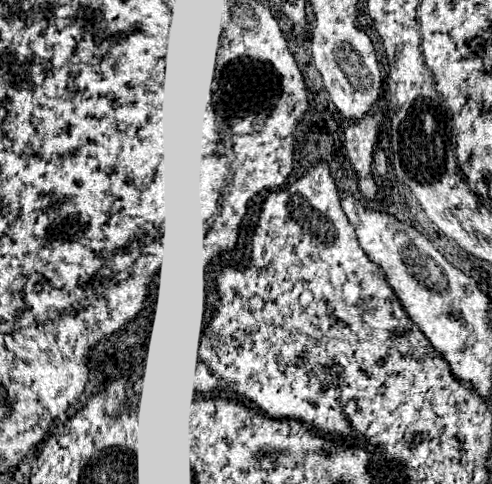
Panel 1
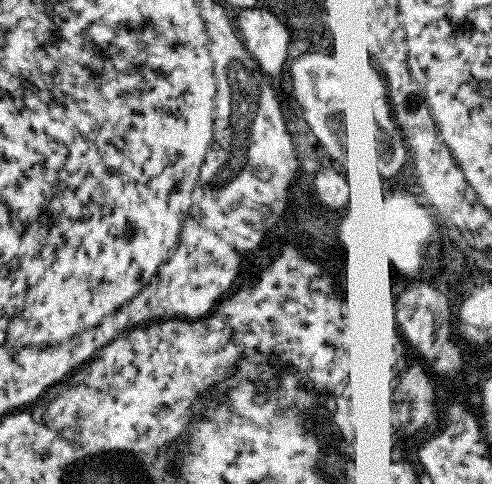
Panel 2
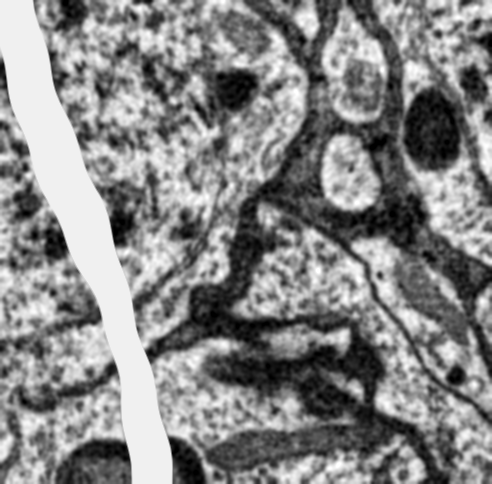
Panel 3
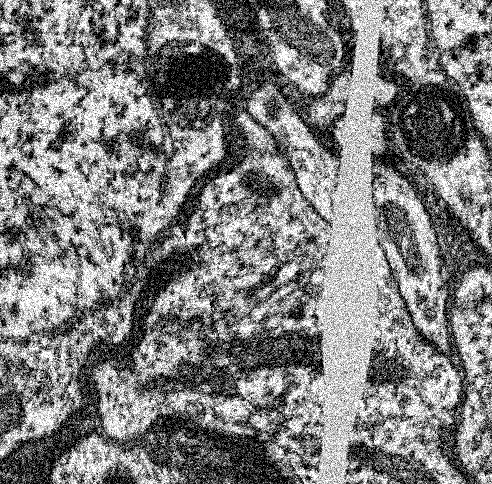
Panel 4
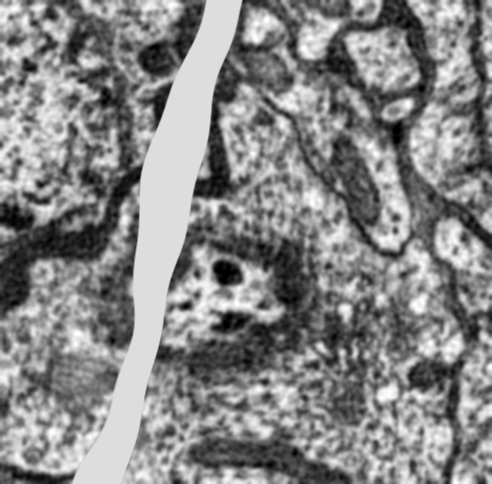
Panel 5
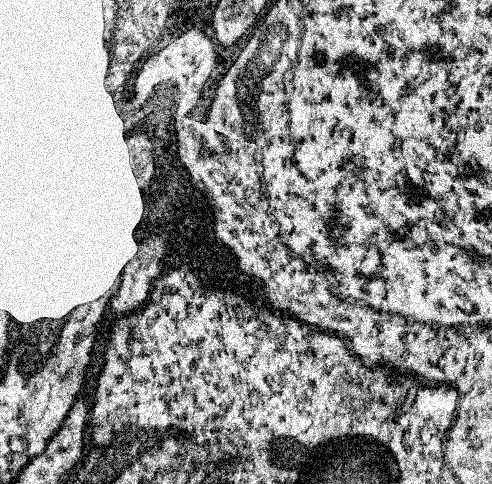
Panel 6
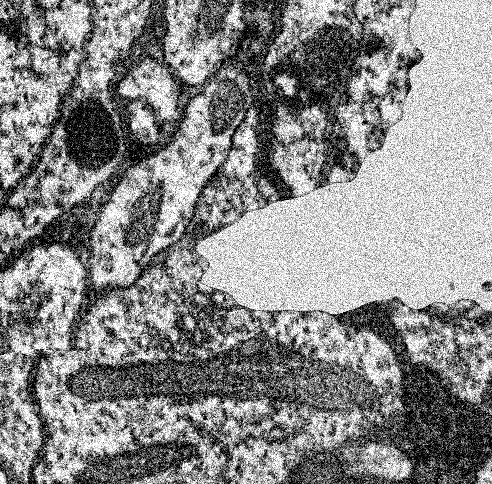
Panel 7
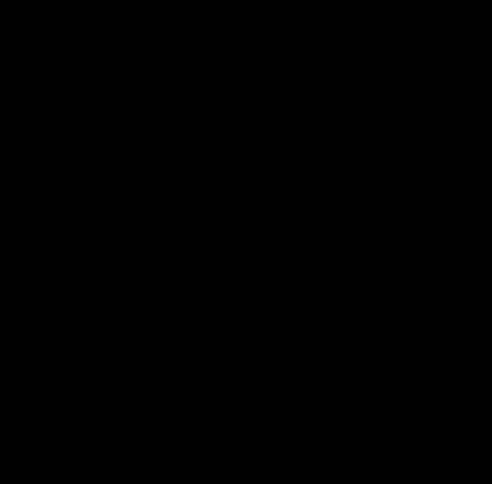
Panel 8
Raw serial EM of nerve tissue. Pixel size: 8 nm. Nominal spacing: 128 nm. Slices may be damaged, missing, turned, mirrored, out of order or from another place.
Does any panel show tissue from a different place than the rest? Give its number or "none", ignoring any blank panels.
none

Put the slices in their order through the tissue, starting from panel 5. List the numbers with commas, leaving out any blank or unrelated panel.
5, 7, 4, 1, 3, 6, 2

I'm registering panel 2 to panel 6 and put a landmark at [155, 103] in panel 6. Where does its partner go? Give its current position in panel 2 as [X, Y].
[336, 109]

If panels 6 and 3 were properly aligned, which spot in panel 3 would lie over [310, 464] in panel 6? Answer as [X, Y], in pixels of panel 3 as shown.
[188, 462]

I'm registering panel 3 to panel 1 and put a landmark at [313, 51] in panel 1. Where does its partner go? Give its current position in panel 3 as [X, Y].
[318, 53]

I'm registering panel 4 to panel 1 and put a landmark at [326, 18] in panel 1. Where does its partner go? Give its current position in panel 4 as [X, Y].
[284, 11]

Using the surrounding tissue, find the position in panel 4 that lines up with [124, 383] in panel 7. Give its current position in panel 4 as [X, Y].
[375, 372]

